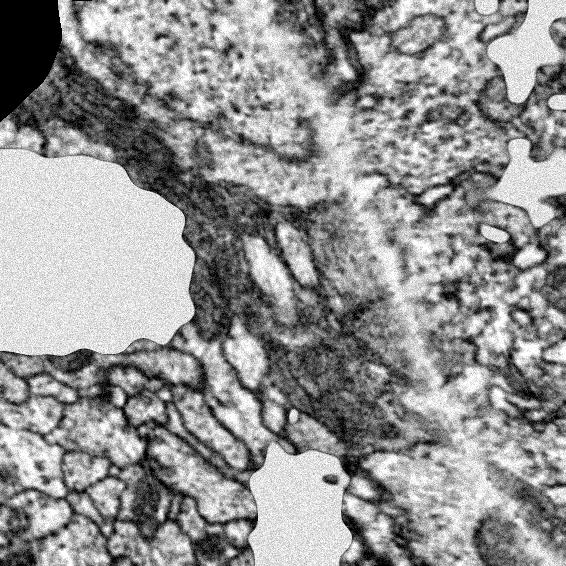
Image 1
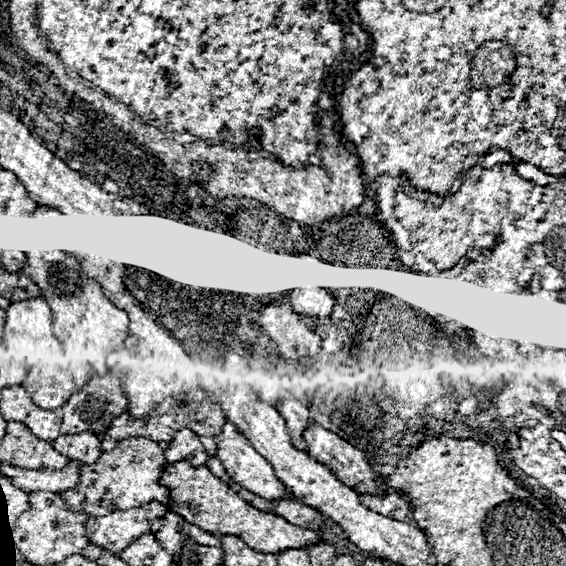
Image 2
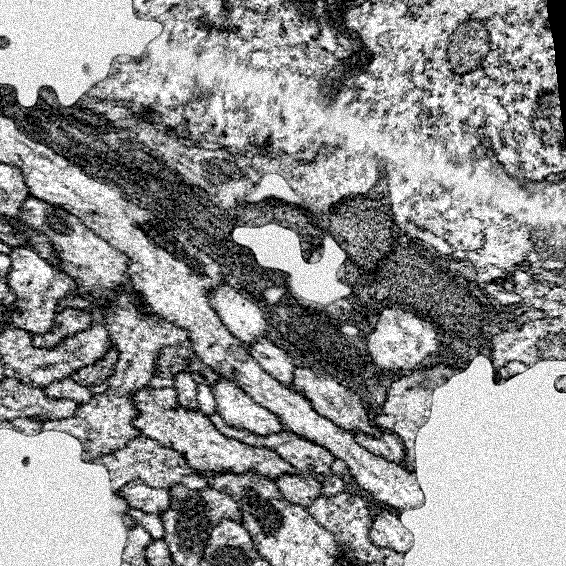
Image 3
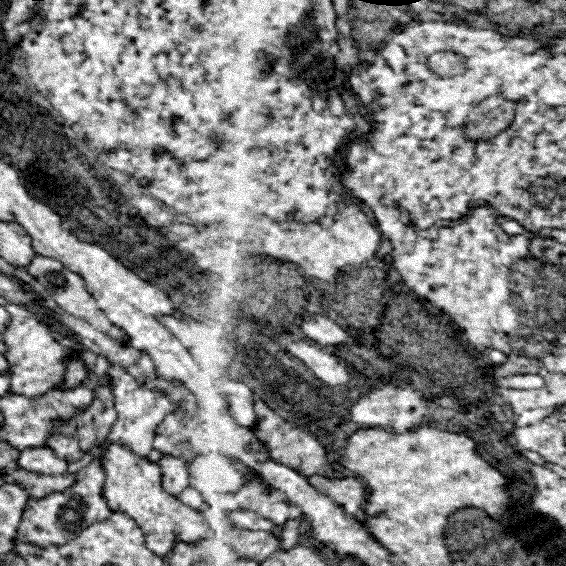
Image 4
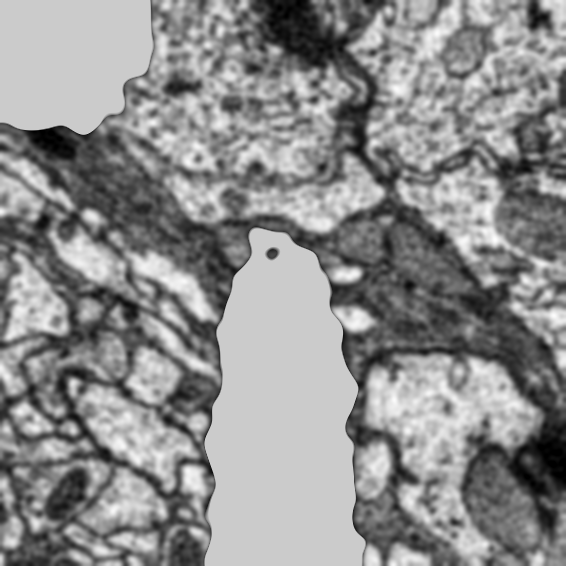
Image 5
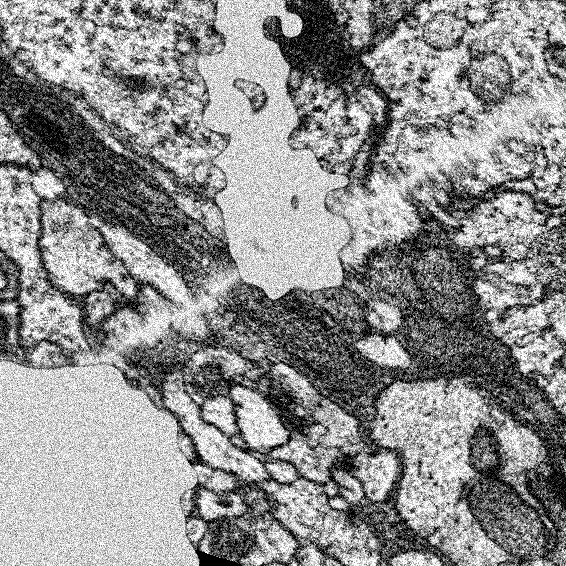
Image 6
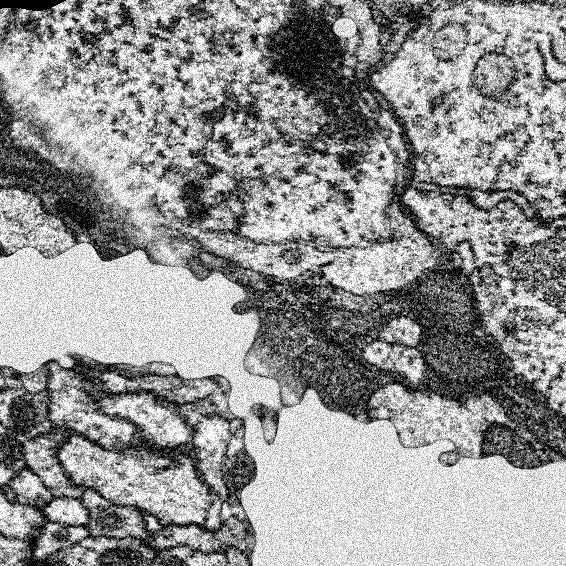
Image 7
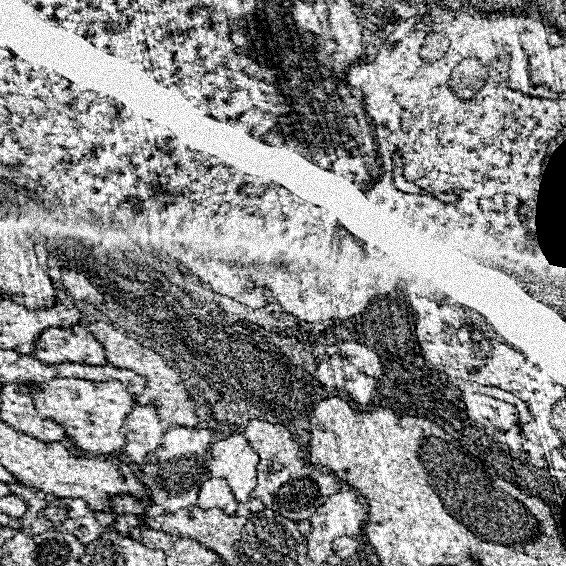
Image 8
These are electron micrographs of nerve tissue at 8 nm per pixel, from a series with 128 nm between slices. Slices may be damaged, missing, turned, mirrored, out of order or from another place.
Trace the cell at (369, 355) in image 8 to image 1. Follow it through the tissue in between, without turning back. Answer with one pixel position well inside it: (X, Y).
(296, 256)

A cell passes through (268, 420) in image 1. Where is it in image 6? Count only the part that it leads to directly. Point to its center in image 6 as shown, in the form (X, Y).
(205, 375)

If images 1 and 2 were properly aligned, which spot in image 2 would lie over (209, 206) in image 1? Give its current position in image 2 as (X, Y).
(208, 212)

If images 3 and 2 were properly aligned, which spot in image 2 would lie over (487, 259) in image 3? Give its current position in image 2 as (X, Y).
(490, 267)

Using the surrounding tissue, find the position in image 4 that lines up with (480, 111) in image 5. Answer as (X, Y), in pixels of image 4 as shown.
(494, 169)

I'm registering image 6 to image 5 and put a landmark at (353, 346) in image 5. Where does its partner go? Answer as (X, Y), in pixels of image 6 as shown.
(380, 380)

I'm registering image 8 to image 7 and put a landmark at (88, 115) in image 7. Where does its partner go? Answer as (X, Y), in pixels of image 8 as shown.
(33, 131)

